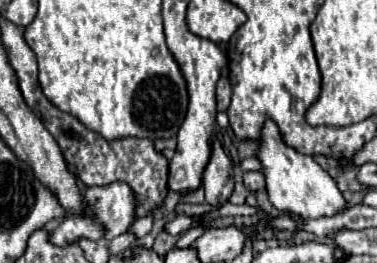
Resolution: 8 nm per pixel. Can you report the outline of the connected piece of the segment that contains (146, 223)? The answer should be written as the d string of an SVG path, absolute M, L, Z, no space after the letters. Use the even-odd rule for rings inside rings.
M145 216L145 218L141 218L141 220L135 220L135 222L131 224L129 232L135 234L135 238L143 238L145 234L149 234L151 224L153 224L153 218L151 218L151 216Z

